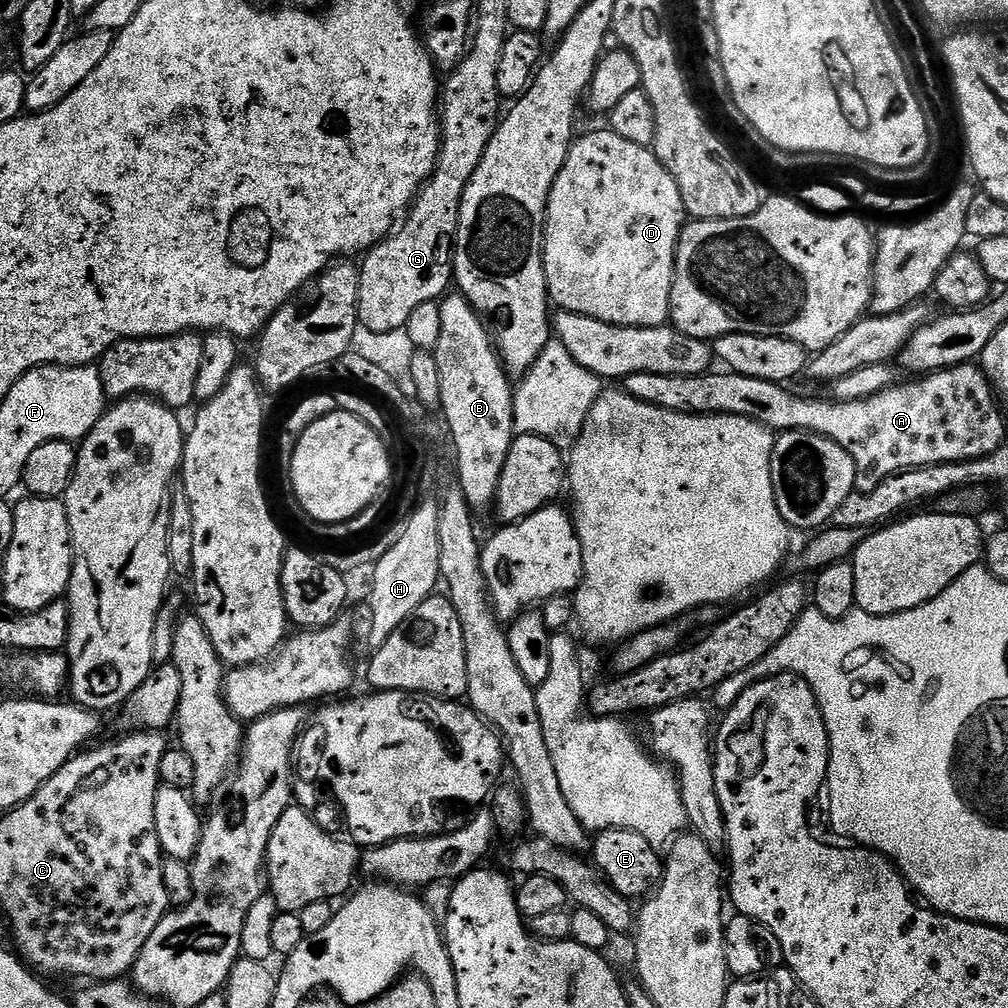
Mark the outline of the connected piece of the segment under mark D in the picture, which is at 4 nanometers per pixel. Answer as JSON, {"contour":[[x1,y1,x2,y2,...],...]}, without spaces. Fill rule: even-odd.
{"contour":[[611,130,605,132,592,132,589,136,584,136,575,141,571,150,568,152,566,162,562,166,562,170,558,174,558,178,554,182,554,186,550,190,550,198,548,199,548,216,544,219,544,273,546,274,546,282,548,283,548,295,551,303,560,307,564,312,573,312,578,316,589,316,594,320,600,320,603,324,609,324,614,328,654,328,663,329,669,323,672,307,670,306,670,290,674,282,674,262,676,261,676,247,682,242,680,231,684,228,684,220,686,221,686,213,684,211,684,203,682,202,682,194,678,190,678,182,674,182,674,178,662,166,662,162,658,162,655,152,651,147,643,148,632,142,626,142,624,138]]}

